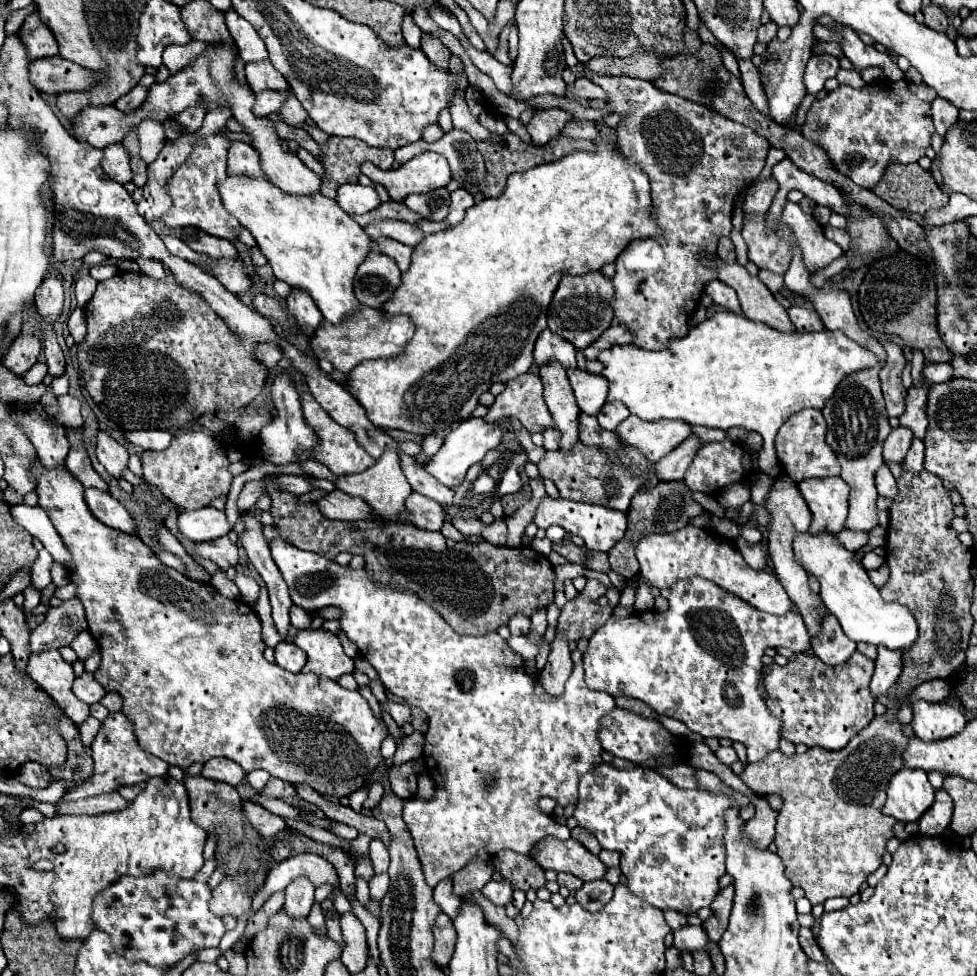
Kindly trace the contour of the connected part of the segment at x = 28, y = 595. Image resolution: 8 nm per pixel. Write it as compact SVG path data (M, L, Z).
M29 584L29 586L23 590L23 594L25 594L23 611L25 612L26 620L29 620L29 616L31 616L31 612L33 612L33 608L41 602L41 592L39 592L33 584Z

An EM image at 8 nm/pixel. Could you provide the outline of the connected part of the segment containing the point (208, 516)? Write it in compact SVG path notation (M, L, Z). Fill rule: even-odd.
M213 506L191 510L191 512L179 512L177 524L179 524L181 534L193 542L217 540L231 532L231 524L227 522L225 512Z

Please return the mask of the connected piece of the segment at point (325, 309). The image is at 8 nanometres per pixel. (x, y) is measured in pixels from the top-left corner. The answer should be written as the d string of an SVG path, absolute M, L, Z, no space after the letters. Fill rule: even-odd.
M227 176L217 188L225 210L257 240L275 278L307 290L323 318L331 324L339 324L345 316L355 314L359 302L353 298L353 276L371 250L371 240L335 200L323 194L287 194L269 180L249 176Z

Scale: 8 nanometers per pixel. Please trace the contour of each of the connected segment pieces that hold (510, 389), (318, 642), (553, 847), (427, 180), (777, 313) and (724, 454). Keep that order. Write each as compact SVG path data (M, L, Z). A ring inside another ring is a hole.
M523 374L513 382L507 382L507 388L495 398L495 404L489 408L487 420L501 418L519 418L523 428L533 432L545 432L553 426L551 412L543 400L543 384L537 374Z
M323 628L299 630L293 642L307 652L307 664L303 666L303 672L313 672L331 680L353 672L353 660L343 652L343 646L335 634Z
M551 836L543 838L533 846L529 858L533 858L543 870L569 872L581 878L583 882L599 880L607 870L595 854L591 854L583 844L573 838L565 842Z
M423 152L401 164L397 170L377 170L377 166L365 162L361 164L361 172L375 184L381 184L395 202L403 202L409 194L425 194L447 186L451 180L447 160L435 152Z
M717 256L713 260L705 258L705 262L709 266L717 266L719 280L729 284L737 292L745 318L753 322L763 322L781 332L795 332L795 326L791 324L787 310L773 298L773 294L757 276L751 276L737 262L725 264Z
M729 438L723 442L705 444L693 464L685 474L685 484L695 492L713 494L717 486L729 486L743 478L741 466L743 446L731 442Z

